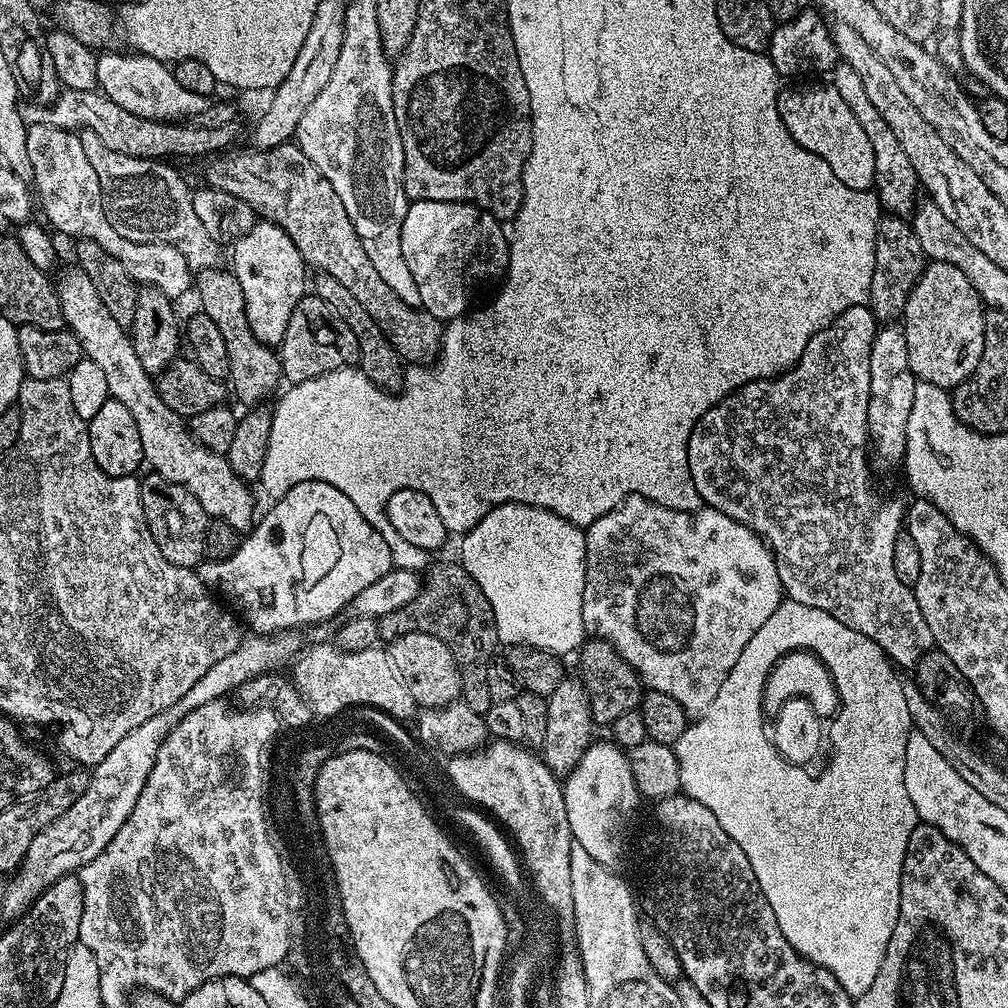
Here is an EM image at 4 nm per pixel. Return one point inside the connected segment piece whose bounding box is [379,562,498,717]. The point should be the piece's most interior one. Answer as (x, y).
(450, 605)

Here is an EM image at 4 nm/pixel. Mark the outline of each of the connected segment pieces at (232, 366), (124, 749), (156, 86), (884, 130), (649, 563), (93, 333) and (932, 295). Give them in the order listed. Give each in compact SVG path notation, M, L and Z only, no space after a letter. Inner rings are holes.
M220 266L201 268L195 273L194 293L200 299L198 308L218 326L226 342L230 388L232 384L237 398L248 404L244 406L260 406L267 396L275 397L276 387L282 384L280 357L275 347L263 344L254 334L246 314L246 298L242 298L242 286L238 286L238 278L231 270L223 272L222 269Z
M296 630L268 634L248 634L241 639L239 646L226 658L214 662L210 670L174 706L154 714L154 718L146 718L142 726L130 730L102 762L98 762L91 769L86 790L82 790L80 797L54 822L50 822L30 842L30 850L26 850L24 860L16 869L12 880L4 888L4 912L11 918L19 918L27 912L32 901L40 895L44 889L49 888L55 880L63 876L71 876L79 873L98 854L110 846L110 838L122 830L122 822L130 818L130 810L134 810L134 802L138 802L138 794L142 794L142 786L146 784L150 770L156 761L158 750L162 742L168 737L168 731L182 718L198 706L214 700L224 700L228 695L235 693L247 680L255 676L263 676L271 673L279 664L287 665L296 659L302 651L300 645L301 633Z
M112 50L101 51L96 56L96 82L99 91L118 102L122 110L130 110L130 114L138 114L138 118L147 120L184 122L208 109L209 97L183 88L165 61L142 56L132 50L108 51Z
M839 63L832 72L832 86L842 95L842 100L850 106L851 112L862 125L862 130L866 133L866 138L870 139L870 144L874 149L874 178L876 183L874 191L880 199L881 209L885 213L908 218L913 215L917 207L916 192L918 193L918 181L914 166L910 164L904 149L892 133L890 126L885 122L878 109L871 103L864 85L854 68L845 63Z
M627 496L621 504L614 506L598 522L594 522L586 529L585 533L585 589L582 592L582 622L585 630L593 637L610 642L626 662L640 676L641 681L651 691L670 694L678 706L689 718L695 718L706 714L706 709L714 702L718 695L718 689L722 687L722 682L726 682L726 674L730 674L730 669L734 662L738 662L738 654L742 654L746 642L754 638L754 630L778 610L782 597L785 595L784 587L780 584L778 576L778 566L776 558L772 554L771 548L765 544L764 540L754 530L750 530L742 522L730 518L713 508L702 506L696 512L683 512L682 510L670 510L666 506L658 506L650 502L645 496Z
M69 266L60 280L55 281L55 286L67 331L78 338L81 353L96 362L106 374L109 397L122 402L137 424L138 438L142 438L144 464L162 478L190 490L190 494L202 502L202 510L206 510L212 520L221 520L237 532L247 533L257 515L252 492L248 489L251 487L234 474L227 455L212 452L197 442L181 416L162 402L153 377L142 370L142 362L138 362L131 335L125 325L114 322L102 297L94 291L94 282L90 282L80 268Z
M937 260L925 263L924 272L909 292L902 315L902 327L906 338L906 350L910 358L910 370L917 380L925 380L939 388L954 390L978 366L978 358L982 358L984 345L984 313L985 305L979 294L970 286L970 278L958 270L958 266L950 266L950 262Z

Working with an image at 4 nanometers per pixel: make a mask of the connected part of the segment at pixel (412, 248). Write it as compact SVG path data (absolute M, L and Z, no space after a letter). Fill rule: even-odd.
M413 200L406 210L406 218L402 222L402 258L406 258L406 266L410 270L410 275L414 278L414 283L418 286L420 295L420 307L432 315L433 318L441 322L447 322L465 315L473 307L472 299L476 296L476 291L483 284L488 284L491 280L499 281L505 275L508 267L508 245L510 241L503 237L503 223L491 216L486 210L482 210L476 204L462 202L430 202L429 200Z

